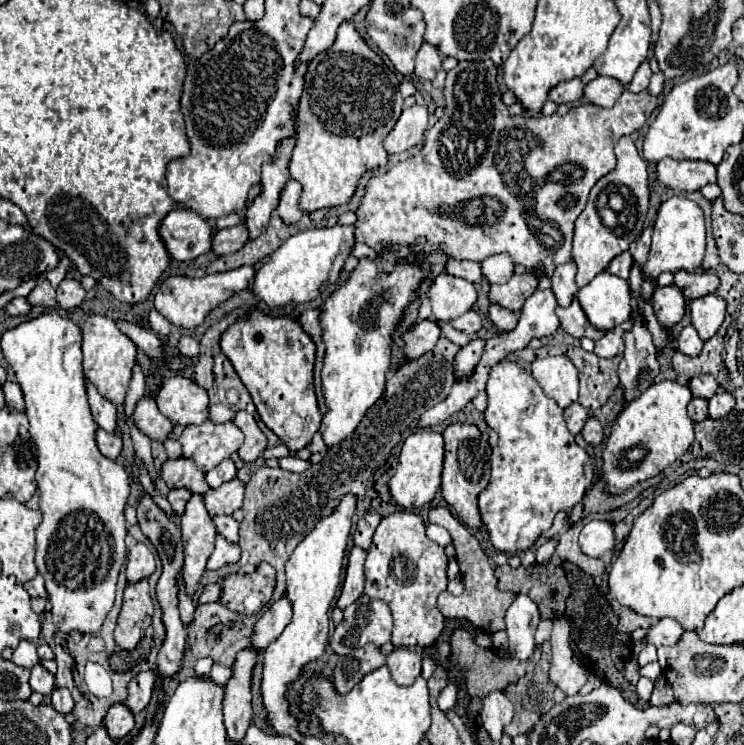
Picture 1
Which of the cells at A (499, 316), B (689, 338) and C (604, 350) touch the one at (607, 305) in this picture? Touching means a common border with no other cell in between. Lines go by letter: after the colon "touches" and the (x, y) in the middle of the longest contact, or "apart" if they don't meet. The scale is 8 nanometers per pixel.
A: apart
B: apart
C: touches (617, 326)

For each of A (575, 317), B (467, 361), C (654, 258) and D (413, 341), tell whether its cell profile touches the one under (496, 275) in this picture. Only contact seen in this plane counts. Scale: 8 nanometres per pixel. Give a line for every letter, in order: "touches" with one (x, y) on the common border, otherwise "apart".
A: apart
B: apart
C: apart
D: apart

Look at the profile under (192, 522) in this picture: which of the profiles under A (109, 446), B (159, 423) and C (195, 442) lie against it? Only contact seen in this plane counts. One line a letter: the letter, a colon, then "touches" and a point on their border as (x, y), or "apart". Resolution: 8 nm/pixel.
A: apart
B: apart
C: apart

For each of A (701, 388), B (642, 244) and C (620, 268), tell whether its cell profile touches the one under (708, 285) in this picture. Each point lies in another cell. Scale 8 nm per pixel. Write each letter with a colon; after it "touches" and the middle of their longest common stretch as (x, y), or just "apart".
A: apart
B: apart
C: apart

